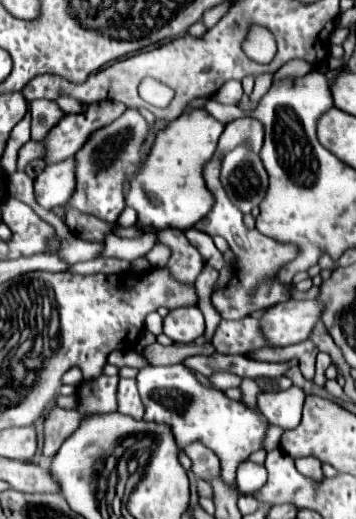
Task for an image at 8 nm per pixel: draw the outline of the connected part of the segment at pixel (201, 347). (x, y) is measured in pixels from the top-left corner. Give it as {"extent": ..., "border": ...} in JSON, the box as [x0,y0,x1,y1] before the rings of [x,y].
{"extent":[143,342,217,366],"border":[[[203,342],[203,344],[183,344],[183,346],[161,346],[161,344],[151,344],[143,350],[143,354],[149,358],[149,362],[155,366],[155,364],[177,364],[181,362],[183,358],[187,356],[211,356],[215,354],[217,350],[213,348],[211,342]]]}

